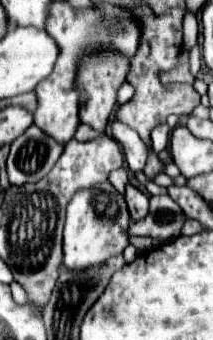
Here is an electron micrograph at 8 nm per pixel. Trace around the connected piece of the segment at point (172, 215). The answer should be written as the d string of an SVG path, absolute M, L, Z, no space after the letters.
M169 195L151 197L149 215L143 221L135 221L129 227L129 235L153 237L161 243L167 243L181 235L183 223L185 223L185 215Z

